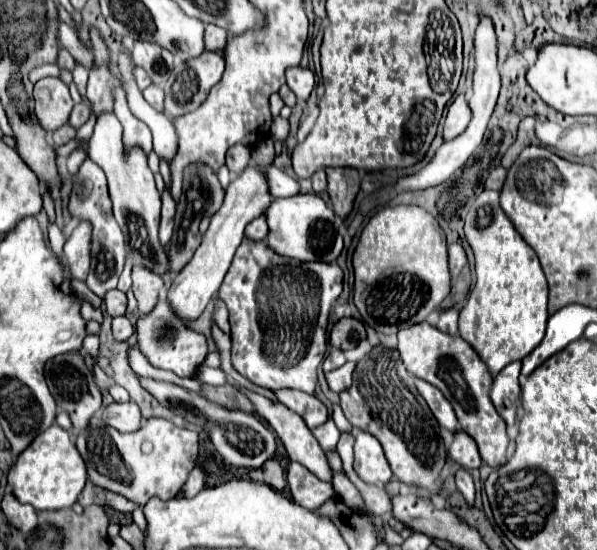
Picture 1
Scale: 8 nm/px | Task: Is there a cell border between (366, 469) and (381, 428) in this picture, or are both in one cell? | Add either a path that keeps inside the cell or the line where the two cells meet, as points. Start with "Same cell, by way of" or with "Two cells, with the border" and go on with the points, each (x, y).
Two cells, with the border (355, 431), (366, 431), (377, 437), (379, 443), (383, 446), (385, 457), (389, 462), (394, 479)

